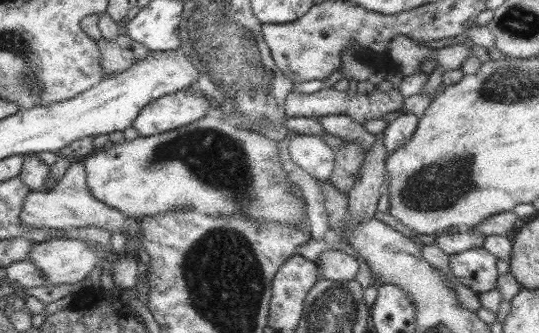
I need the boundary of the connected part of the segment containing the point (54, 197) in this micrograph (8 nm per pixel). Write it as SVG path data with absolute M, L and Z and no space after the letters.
M74 160L65 176L54 188L47 191L33 191L27 194L21 206L20 220L23 225L34 229L72 229L95 225L109 232L123 232L126 236L140 237L140 220L123 215L117 208L113 209L97 201L86 184L86 168L79 160Z

